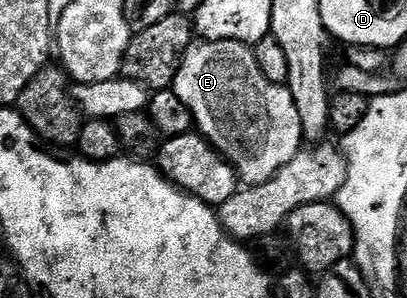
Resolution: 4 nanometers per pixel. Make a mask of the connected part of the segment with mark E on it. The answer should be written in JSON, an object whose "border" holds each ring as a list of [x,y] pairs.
{"border":[[[198,40],[187,51],[187,55],[183,59],[183,63],[179,67],[179,75],[171,86],[173,92],[179,95],[179,99],[183,99],[183,103],[187,103],[187,107],[193,116],[193,124],[196,132],[200,133],[237,173],[240,184],[248,187],[250,185],[262,185],[267,183],[275,174],[283,167],[287,167],[287,163],[291,163],[291,159],[295,159],[298,153],[303,149],[303,134],[301,124],[299,123],[299,110],[295,107],[295,99],[291,99],[291,91],[288,85],[276,85],[271,83],[271,79],[267,79],[267,75],[263,75],[263,67],[259,65],[257,51],[254,46],[244,45],[242,41],[202,41]]]}

